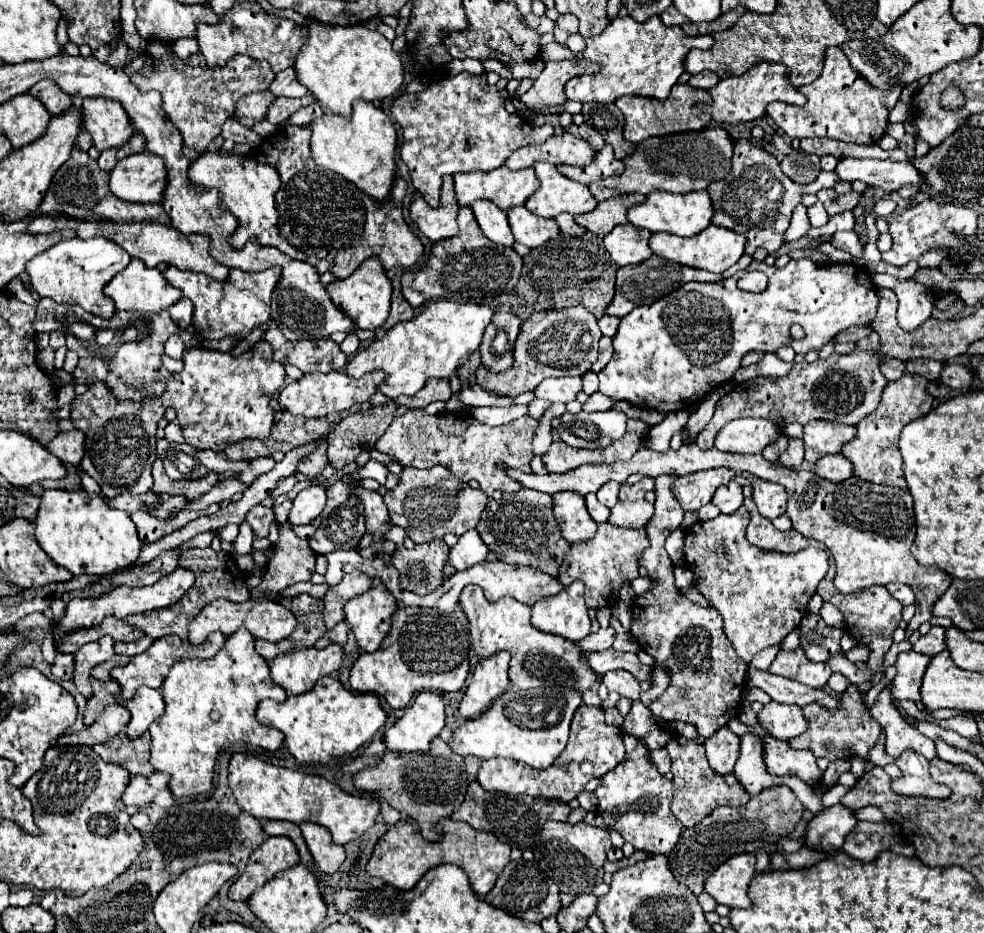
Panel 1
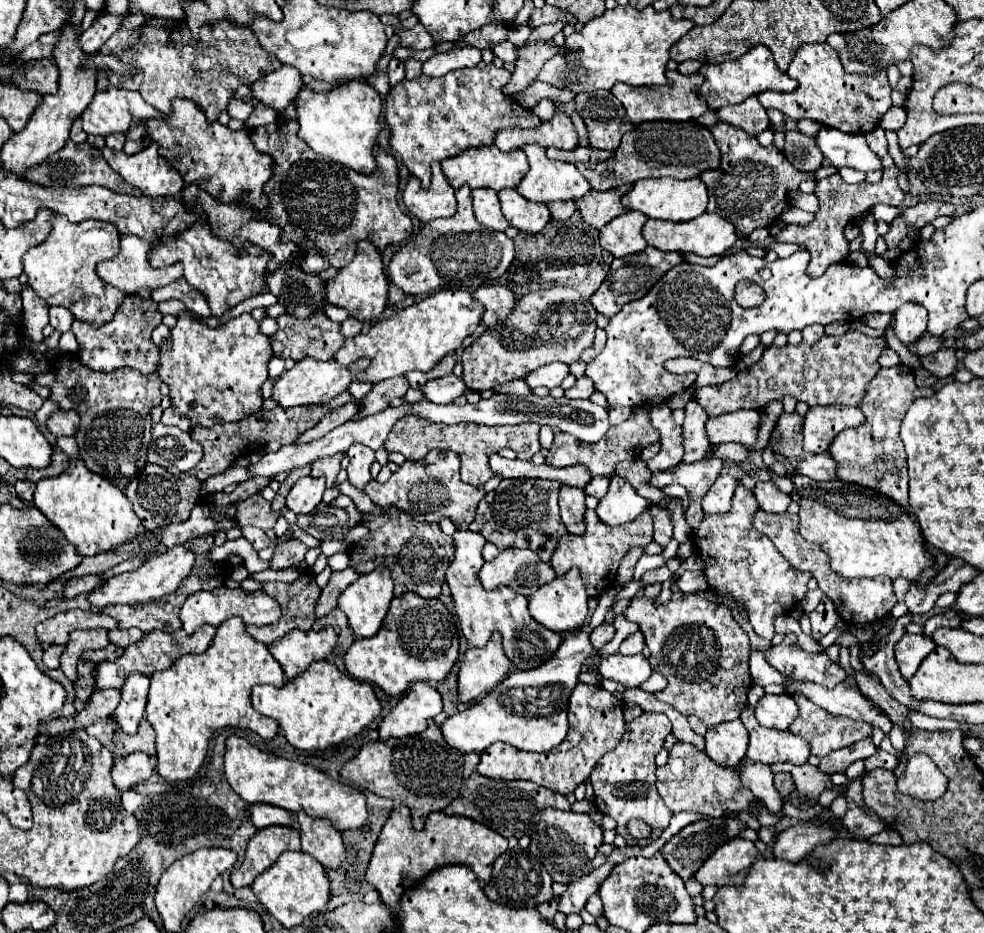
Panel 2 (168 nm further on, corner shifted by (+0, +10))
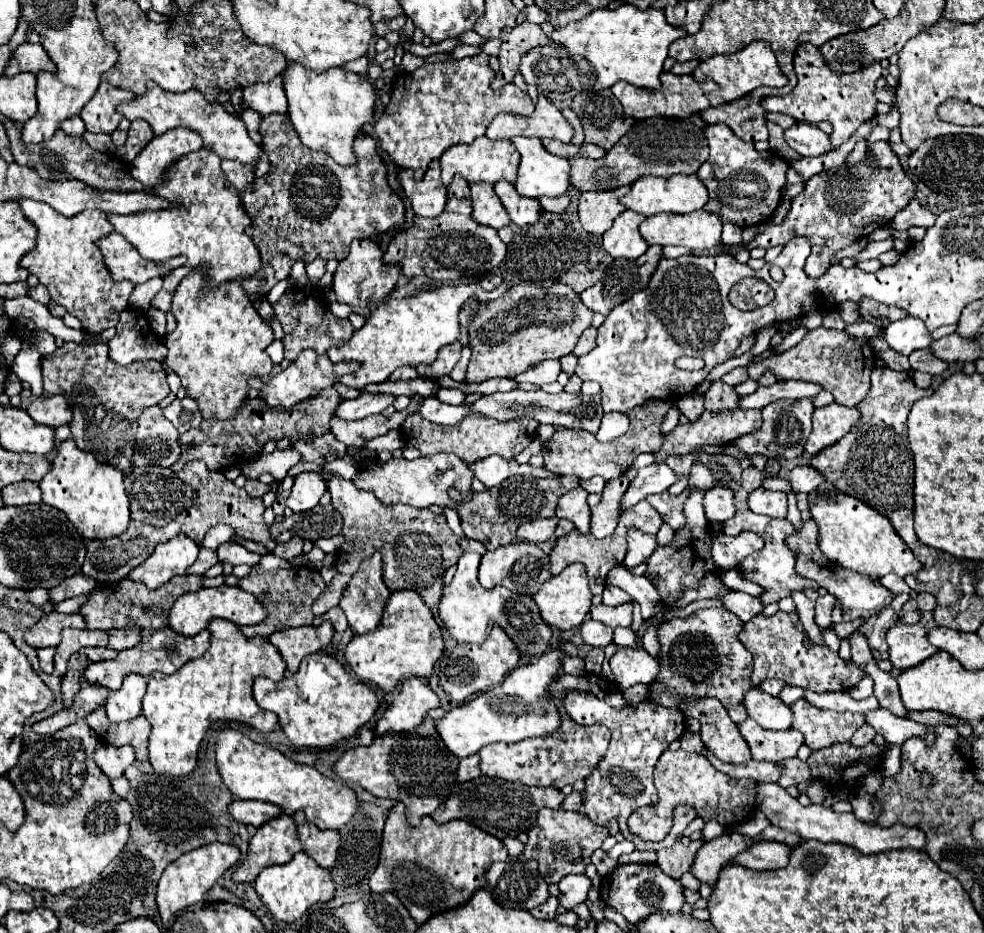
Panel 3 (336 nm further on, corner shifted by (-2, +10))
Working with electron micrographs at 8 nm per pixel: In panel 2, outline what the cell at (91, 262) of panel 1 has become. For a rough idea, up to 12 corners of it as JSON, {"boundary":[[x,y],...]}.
{"boundary":[[52,218],[22,258],[28,286],[78,320],[106,324],[124,294],[96,266],[120,234]]}

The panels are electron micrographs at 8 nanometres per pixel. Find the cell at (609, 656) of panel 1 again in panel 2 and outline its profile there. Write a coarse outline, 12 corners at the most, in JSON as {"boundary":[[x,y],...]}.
{"boundary":[[592,624],[446,718],[444,740],[548,752],[568,734],[570,692],[596,652]]}

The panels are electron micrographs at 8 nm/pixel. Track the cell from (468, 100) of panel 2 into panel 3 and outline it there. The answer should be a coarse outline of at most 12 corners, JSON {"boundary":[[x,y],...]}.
{"boundary":[[486,54],[400,72],[374,126],[420,180],[496,114],[532,114],[492,90]]}

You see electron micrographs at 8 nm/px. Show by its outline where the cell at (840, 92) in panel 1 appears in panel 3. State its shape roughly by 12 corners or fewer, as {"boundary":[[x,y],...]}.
{"boundary":[[816,46],[794,54],[796,88],[766,112],[834,126],[834,150],[876,114],[882,72],[826,66]]}

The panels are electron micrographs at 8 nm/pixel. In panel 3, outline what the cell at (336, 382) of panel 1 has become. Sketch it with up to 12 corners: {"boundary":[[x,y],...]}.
{"boundary":[[304,350],[258,398],[292,408],[338,382],[327,355]]}

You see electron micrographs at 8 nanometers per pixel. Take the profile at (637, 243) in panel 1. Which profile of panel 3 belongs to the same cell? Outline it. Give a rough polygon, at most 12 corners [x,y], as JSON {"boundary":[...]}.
{"boundary":[[624,210],[604,232],[612,258],[636,260],[648,250],[638,226],[646,216]]}

